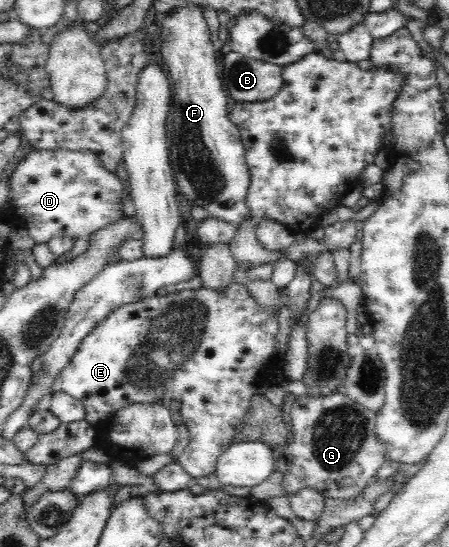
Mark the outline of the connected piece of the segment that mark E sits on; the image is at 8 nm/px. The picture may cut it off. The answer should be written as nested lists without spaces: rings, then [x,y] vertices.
[[[234,278],[228,283],[227,288],[220,291],[202,287],[199,289],[176,290],[161,296],[154,293],[154,295],[144,297],[140,301],[119,305],[116,309],[110,310],[97,324],[94,324],[93,328],[82,338],[74,355],[67,361],[64,369],[58,374],[56,381],[54,381],[54,387],[56,390],[62,390],[74,397],[78,402],[81,402],[82,406],[84,406],[84,412],[86,412],[84,420],[95,426],[106,419],[108,415],[115,413],[118,409],[125,409],[130,405],[180,402],[181,409],[179,412],[190,439],[188,446],[177,461],[185,468],[187,473],[192,475],[192,478],[207,476],[217,471],[218,459],[235,443],[235,438],[242,433],[247,424],[247,416],[255,396],[252,385],[262,382],[268,382],[270,385],[273,383],[280,384],[280,381],[284,379],[284,373],[282,373],[284,358],[276,357],[276,343],[278,343],[276,337],[278,337],[278,333],[280,333],[280,325],[278,324],[277,313],[258,304],[245,288],[245,284],[241,284]]]

